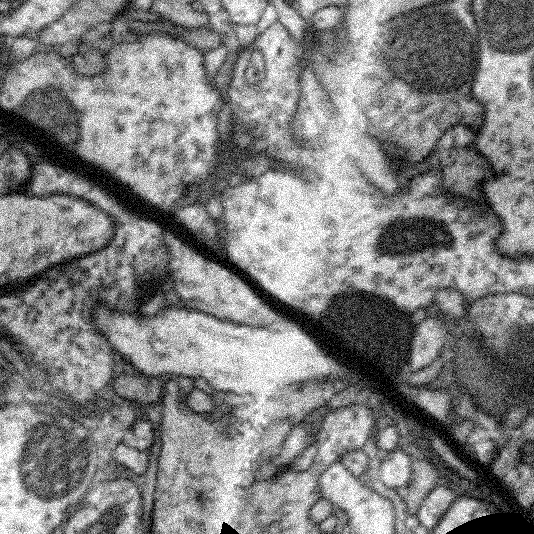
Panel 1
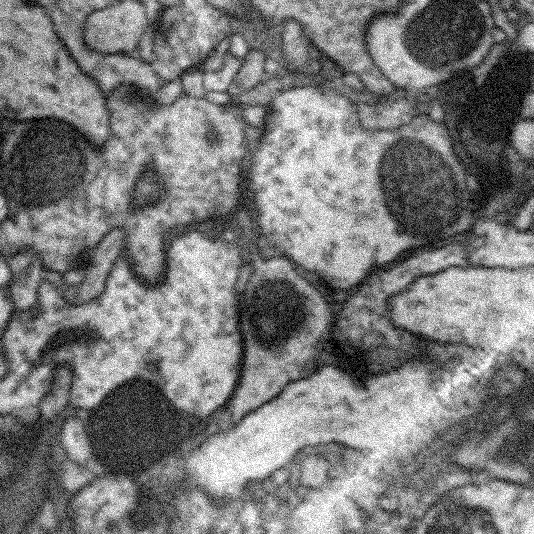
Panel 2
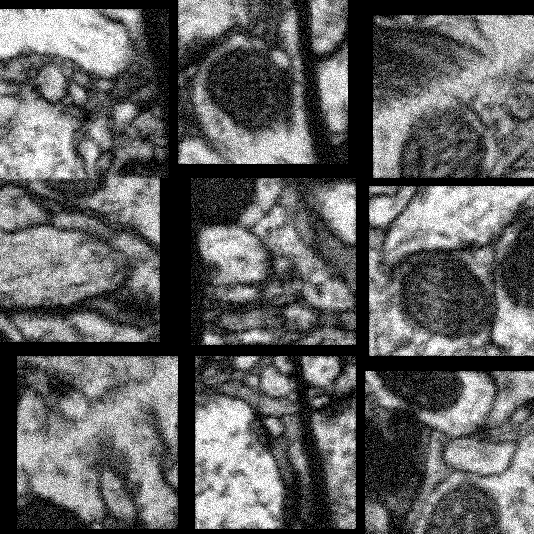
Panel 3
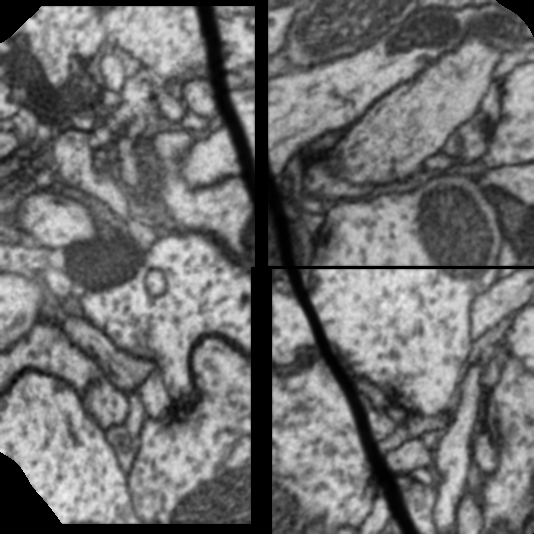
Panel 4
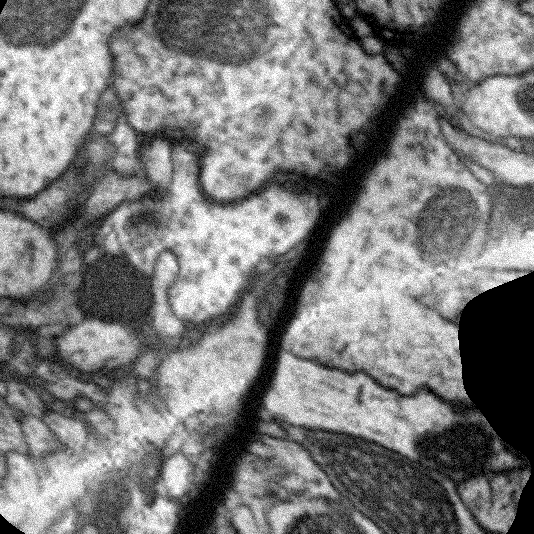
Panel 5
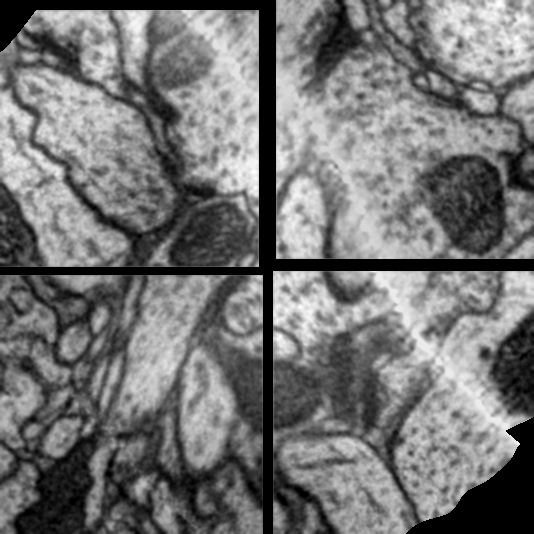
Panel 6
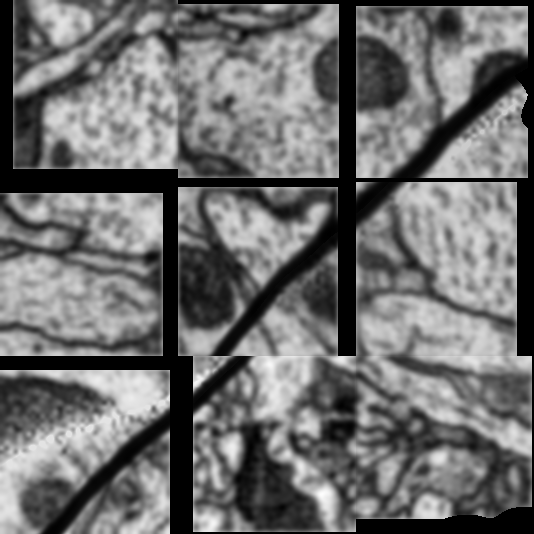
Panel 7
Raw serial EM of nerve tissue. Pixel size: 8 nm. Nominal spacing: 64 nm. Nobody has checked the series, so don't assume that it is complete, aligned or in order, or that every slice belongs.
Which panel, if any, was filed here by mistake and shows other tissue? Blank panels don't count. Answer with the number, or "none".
none

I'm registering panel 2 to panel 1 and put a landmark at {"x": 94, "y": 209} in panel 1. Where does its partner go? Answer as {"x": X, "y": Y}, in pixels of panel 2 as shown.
{"x": 416, "y": 290}

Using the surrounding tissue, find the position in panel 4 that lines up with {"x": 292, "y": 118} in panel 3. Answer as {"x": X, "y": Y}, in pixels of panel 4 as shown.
{"x": 236, "y": 256}

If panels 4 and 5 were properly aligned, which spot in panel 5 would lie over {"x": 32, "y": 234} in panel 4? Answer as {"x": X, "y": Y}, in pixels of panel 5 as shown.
{"x": 50, "y": 339}

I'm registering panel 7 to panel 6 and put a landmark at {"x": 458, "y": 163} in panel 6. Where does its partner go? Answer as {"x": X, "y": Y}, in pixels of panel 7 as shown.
{"x": 327, "y": 61}

